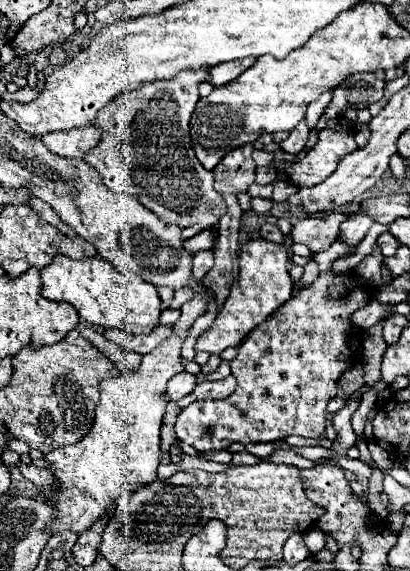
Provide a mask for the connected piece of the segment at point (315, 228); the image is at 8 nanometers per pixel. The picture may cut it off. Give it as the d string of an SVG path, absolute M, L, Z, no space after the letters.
M340 212L316 216L316 218L310 216L310 218L298 220L292 226L290 236L294 242L306 244L312 252L320 252L320 250L330 248L338 238L338 226L346 218L348 218L348 214L340 214Z

